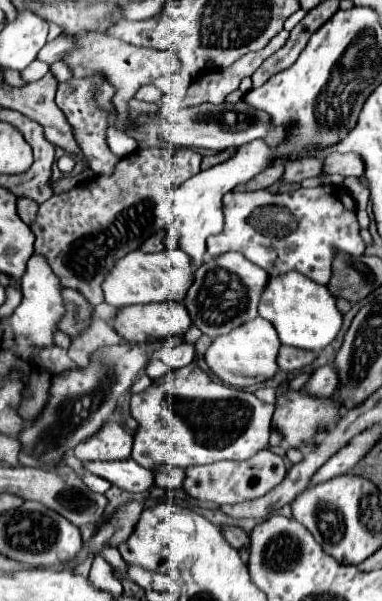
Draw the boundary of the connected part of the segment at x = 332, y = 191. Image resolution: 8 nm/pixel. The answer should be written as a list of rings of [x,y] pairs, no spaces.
[[[320,185],[314,189],[296,189],[288,193],[260,191],[230,191],[224,195],[224,229],[218,235],[208,237],[208,255],[218,257],[228,251],[238,251],[268,275],[282,275],[288,271],[298,271],[316,283],[326,285],[332,275],[334,249],[350,255],[362,255],[366,243],[360,237],[360,225],[356,219],[356,203],[344,185]]]

